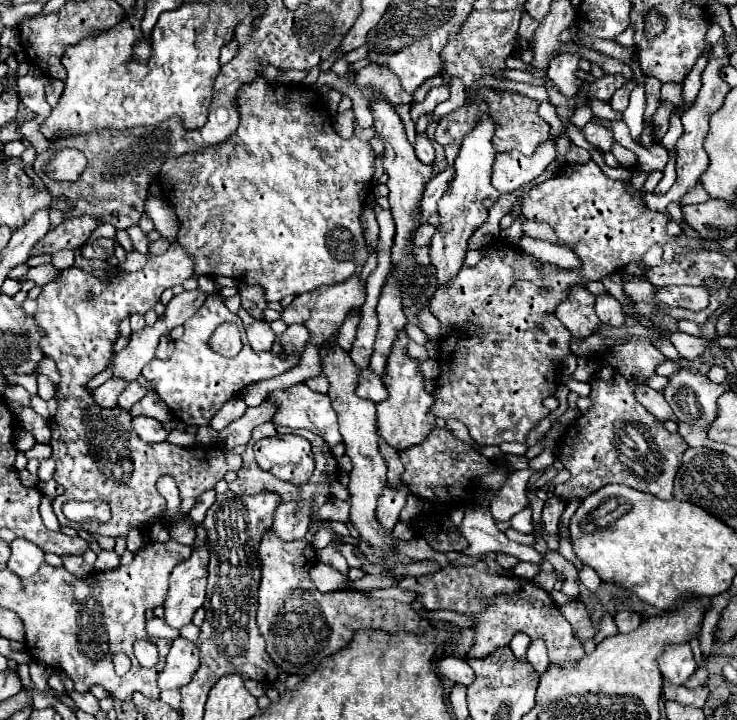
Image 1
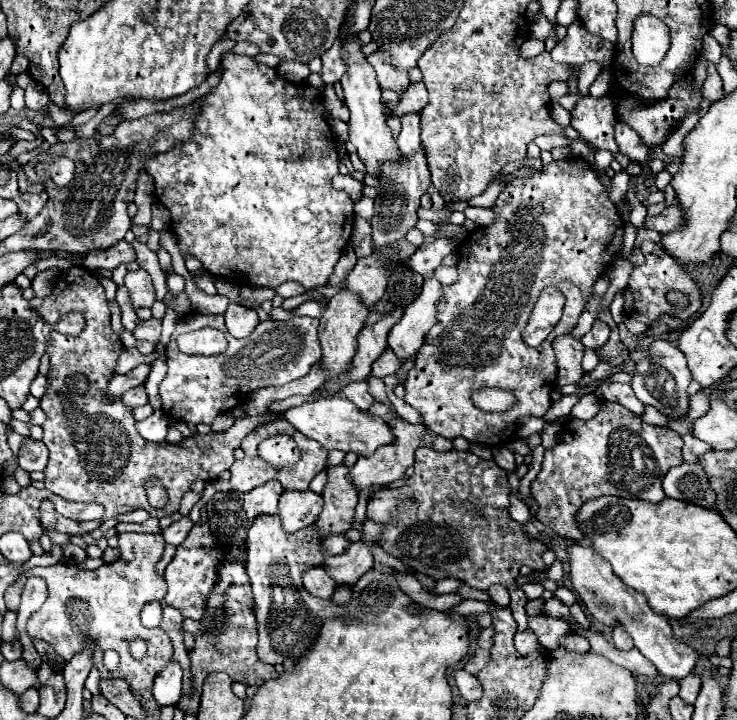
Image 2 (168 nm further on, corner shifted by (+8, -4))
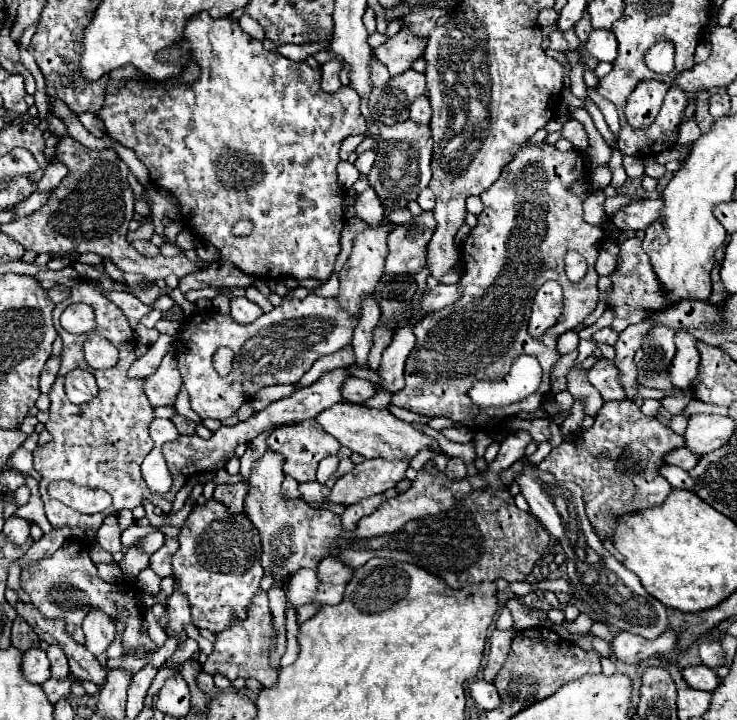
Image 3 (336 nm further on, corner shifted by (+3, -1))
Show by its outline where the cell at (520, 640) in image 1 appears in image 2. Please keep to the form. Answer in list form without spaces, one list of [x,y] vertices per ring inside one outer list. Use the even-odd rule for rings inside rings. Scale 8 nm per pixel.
[[[420,447],[416,451],[414,459],[414,475],[396,489],[381,489],[368,501],[366,519],[380,523],[384,529],[378,535],[376,543],[392,557],[398,557],[414,571],[432,577],[436,581],[452,577],[464,581],[472,589],[486,591],[490,585],[504,585],[510,591],[512,603],[510,611],[518,623],[518,629],[524,631],[528,627],[528,615],[526,615],[526,595],[522,587],[516,585],[516,579],[520,577],[520,567],[544,567],[542,553],[546,551],[546,545],[538,539],[528,537],[524,525],[510,519],[510,487],[508,487],[508,473],[498,467],[494,461],[484,461],[476,457],[470,451],[450,451],[450,453],[438,453],[430,447]]]

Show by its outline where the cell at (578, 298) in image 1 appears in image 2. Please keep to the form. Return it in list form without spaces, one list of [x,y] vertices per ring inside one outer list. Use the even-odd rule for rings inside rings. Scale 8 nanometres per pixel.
[[[568,333],[564,337],[556,337],[554,353],[558,359],[558,387],[568,383],[578,383],[584,377],[582,369],[584,345]]]

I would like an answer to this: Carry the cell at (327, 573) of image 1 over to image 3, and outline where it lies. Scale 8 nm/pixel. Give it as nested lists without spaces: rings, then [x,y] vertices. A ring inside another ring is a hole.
[[[303,568],[299,570],[297,574],[293,574],[289,586],[287,586],[287,600],[299,608],[303,604],[311,604],[315,600],[315,594],[317,594],[317,588],[319,588],[319,580],[317,580],[317,570],[311,570],[311,568]]]

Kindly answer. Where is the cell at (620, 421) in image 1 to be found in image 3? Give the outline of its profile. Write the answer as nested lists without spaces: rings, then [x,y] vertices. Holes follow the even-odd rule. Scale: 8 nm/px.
[[[635,400],[609,401],[601,406],[589,430],[581,430],[575,440],[553,448],[539,468],[557,480],[579,484],[593,528],[597,528],[601,538],[611,538],[617,516],[661,504],[669,496],[671,486],[659,474],[659,468],[665,466],[669,452],[683,446],[683,436],[675,434],[667,424],[645,416]]]

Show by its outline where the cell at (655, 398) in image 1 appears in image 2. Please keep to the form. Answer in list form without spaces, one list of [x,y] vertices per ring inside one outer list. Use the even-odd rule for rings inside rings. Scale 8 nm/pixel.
[[[608,383],[608,385],[599,387],[594,394],[599,399],[620,403],[620,405],[624,405],[626,409],[630,409],[630,411],[636,413],[636,415],[642,415],[642,413],[644,413],[644,405],[642,405],[642,403],[638,401],[638,397],[634,395],[630,383]]]

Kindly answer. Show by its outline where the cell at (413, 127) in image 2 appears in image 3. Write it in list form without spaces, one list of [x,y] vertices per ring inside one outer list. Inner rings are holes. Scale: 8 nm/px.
[[[419,96],[411,104],[409,120],[413,120],[415,124],[429,124],[429,120],[431,120],[431,106],[429,106],[429,98],[427,96]]]

